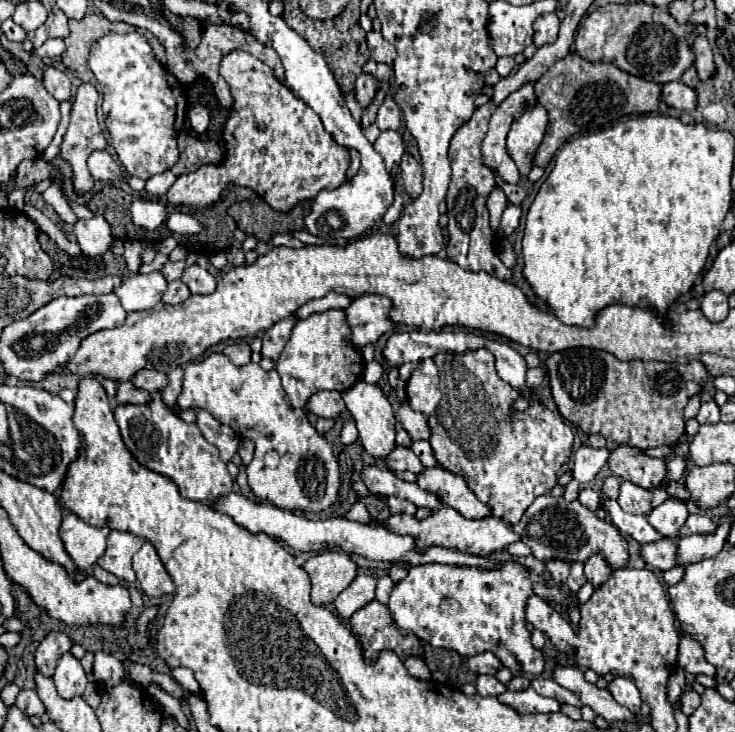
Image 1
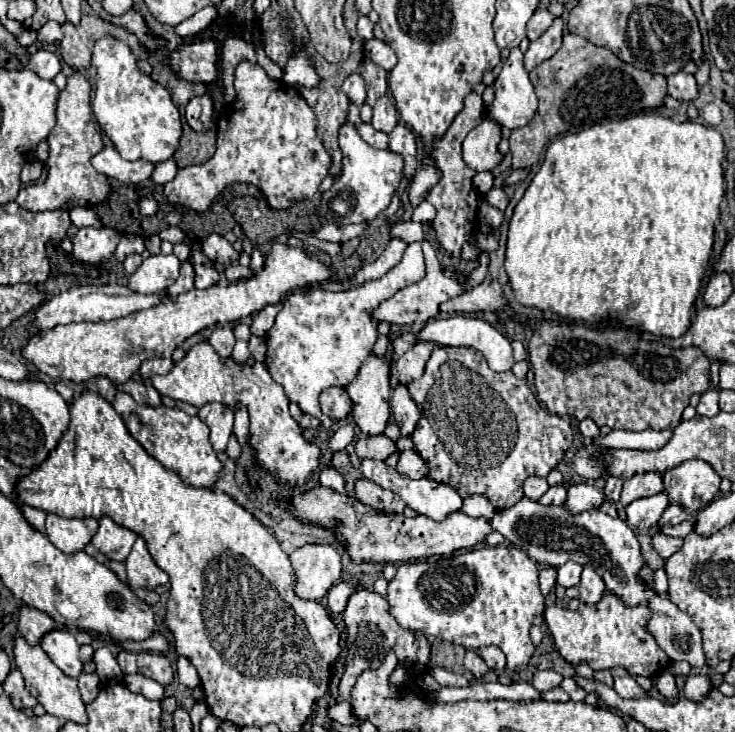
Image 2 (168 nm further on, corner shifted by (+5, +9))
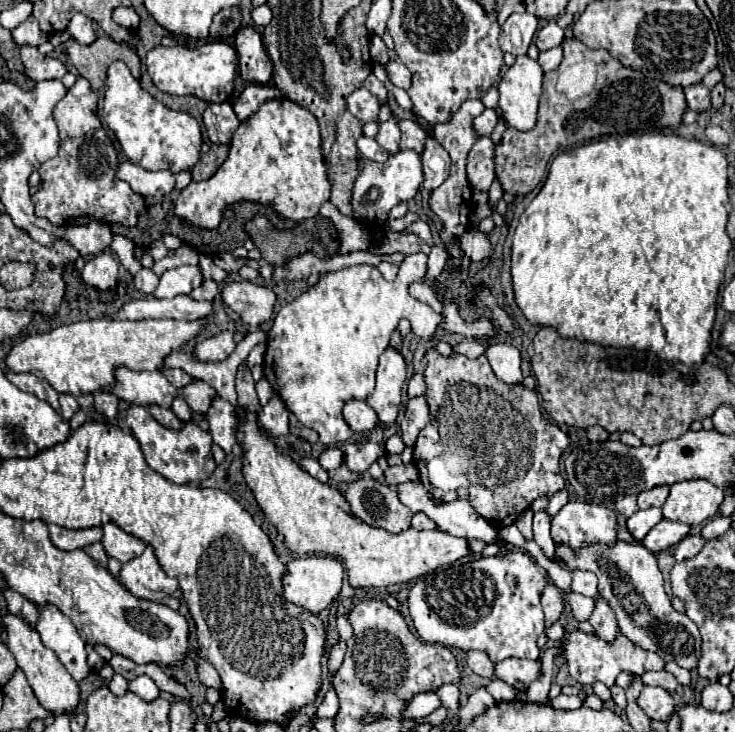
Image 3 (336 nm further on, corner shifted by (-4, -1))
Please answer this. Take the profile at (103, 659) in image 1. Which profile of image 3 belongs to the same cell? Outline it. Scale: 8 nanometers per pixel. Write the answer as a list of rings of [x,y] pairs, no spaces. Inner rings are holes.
[[[115,674],[109,682],[109,690],[115,694],[115,696],[123,696],[127,692],[127,680],[121,678],[121,674]]]

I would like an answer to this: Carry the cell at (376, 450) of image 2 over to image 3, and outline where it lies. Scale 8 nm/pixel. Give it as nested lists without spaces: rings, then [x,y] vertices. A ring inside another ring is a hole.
[[[345,442],[343,444],[343,462],[351,472],[363,474],[381,454],[385,454],[385,450],[381,444],[375,444],[375,442]]]

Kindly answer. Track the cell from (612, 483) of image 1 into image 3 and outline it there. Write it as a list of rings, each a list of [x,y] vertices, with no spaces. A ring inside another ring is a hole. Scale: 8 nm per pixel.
[[[625,496],[625,498],[619,499],[615,502],[616,511],[619,514],[623,514],[625,518],[629,518],[629,516],[633,516],[637,510],[639,510],[639,506],[637,506],[637,496]]]

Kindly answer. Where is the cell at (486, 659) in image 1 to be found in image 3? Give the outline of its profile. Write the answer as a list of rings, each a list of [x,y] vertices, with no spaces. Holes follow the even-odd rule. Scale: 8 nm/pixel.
[[[507,658],[495,666],[495,676],[507,682],[513,688],[525,688],[541,676],[541,660],[521,660],[521,658]]]

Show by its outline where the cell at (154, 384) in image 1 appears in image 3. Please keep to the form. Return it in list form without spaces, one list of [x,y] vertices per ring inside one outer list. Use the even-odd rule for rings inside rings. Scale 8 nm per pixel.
[[[161,370],[161,372],[163,372],[165,378],[167,378],[173,386],[177,386],[177,388],[183,388],[183,386],[187,386],[187,384],[193,382],[193,378],[191,378],[187,372],[183,372],[183,370]]]

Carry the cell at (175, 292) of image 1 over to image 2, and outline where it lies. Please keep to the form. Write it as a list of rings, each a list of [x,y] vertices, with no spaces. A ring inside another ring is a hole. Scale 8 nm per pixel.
[[[182,262],[178,280],[172,286],[168,286],[166,292],[168,292],[168,296],[178,296],[178,294],[184,294],[184,292],[188,292],[192,288],[194,288],[194,270],[192,270],[192,264]]]

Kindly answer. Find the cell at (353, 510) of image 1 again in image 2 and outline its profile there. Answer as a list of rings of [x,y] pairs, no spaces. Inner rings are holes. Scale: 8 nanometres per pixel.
[[[328,468],[328,470],[320,472],[320,484],[326,486],[326,488],[332,488],[338,494],[348,494],[342,474],[338,470],[334,470],[334,468]]]

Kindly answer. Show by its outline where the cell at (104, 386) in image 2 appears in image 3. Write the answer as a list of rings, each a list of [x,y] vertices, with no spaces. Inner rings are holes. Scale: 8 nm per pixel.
[[[101,390],[95,394],[95,410],[107,420],[113,420],[117,416],[117,404],[119,400],[109,390]]]

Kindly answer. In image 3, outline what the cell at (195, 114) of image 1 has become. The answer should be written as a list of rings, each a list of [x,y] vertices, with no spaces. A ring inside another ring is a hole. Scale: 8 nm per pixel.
[[[227,102],[209,104],[203,114],[203,122],[207,128],[209,140],[213,144],[229,144],[235,128],[241,124],[237,114],[233,112],[231,104],[227,104]]]

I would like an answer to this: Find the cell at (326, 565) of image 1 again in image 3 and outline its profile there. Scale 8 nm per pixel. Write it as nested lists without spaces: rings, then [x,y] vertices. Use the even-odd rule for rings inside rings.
[[[313,554],[305,558],[295,558],[287,564],[287,572],[283,576],[283,596],[287,602],[293,602],[295,606],[301,606],[311,614],[319,614],[341,592],[341,580],[343,580],[343,566],[333,556]]]

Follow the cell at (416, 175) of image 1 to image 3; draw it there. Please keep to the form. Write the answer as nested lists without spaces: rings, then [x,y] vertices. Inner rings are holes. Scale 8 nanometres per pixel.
[[[399,120],[397,122],[399,130],[401,130],[401,142],[399,142],[399,148],[401,150],[417,150],[419,154],[423,152],[425,148],[425,140],[427,140],[427,134],[425,130],[413,122],[413,120]]]

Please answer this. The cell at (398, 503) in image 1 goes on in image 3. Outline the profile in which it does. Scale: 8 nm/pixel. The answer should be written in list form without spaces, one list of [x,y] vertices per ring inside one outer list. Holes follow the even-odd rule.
[[[363,476],[361,480],[351,482],[343,496],[349,502],[353,516],[369,526],[383,528],[393,534],[411,526],[411,510],[401,504],[397,490],[385,482]]]

